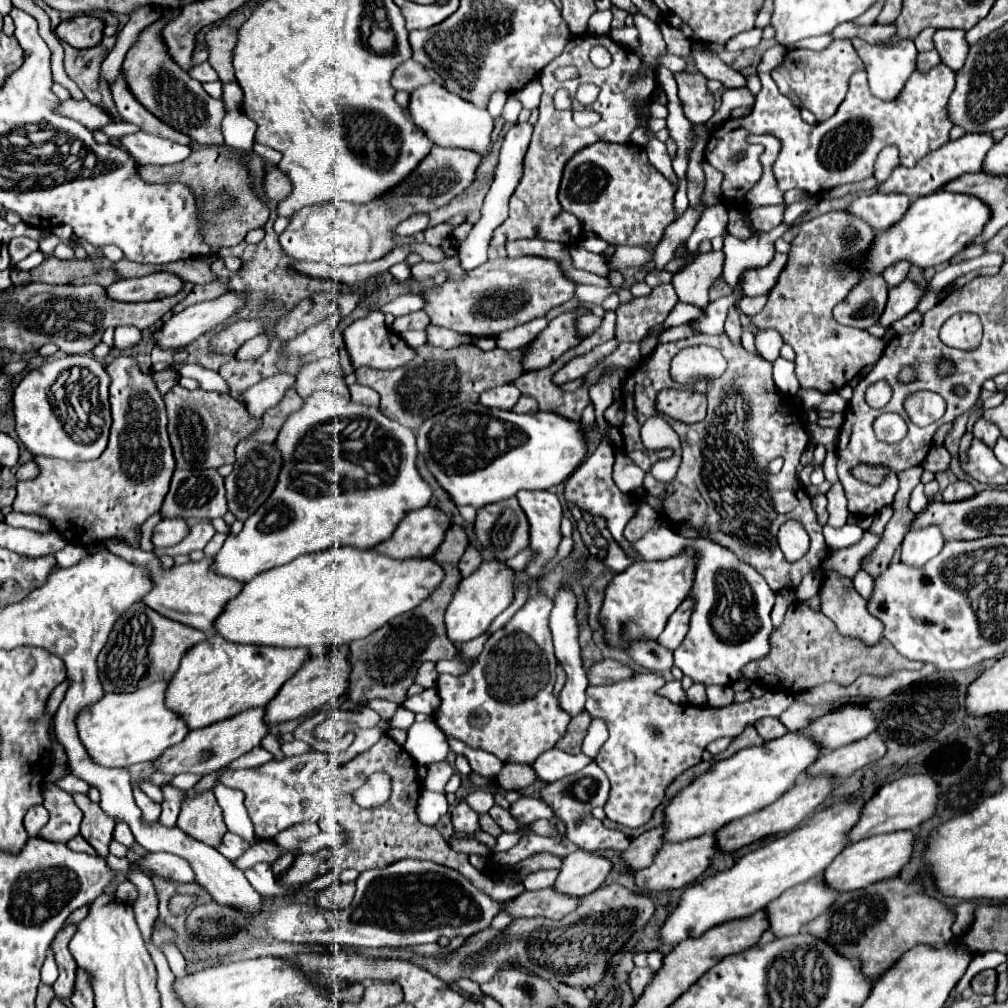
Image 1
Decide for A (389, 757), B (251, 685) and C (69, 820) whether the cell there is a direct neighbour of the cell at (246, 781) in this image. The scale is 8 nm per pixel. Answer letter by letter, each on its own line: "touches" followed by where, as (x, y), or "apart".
A: touches (361, 753)
B: apart
C: apart

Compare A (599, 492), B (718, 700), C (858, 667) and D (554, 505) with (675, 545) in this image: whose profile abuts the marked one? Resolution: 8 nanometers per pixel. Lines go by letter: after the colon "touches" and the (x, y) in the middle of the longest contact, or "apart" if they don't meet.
A: touches (635, 551)
B: touches (718, 685)
C: touches (763, 657)
D: apart

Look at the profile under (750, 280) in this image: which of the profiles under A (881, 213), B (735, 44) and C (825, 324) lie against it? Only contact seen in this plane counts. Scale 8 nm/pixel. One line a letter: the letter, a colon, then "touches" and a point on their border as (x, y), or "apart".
A: apart
B: apart
C: touches (779, 276)

